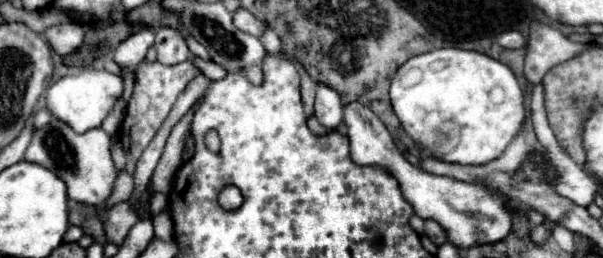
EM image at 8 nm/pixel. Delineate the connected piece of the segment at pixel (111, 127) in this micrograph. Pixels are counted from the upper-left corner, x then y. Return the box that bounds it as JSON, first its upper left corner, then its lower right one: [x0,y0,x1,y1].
[102,96,126,135]

